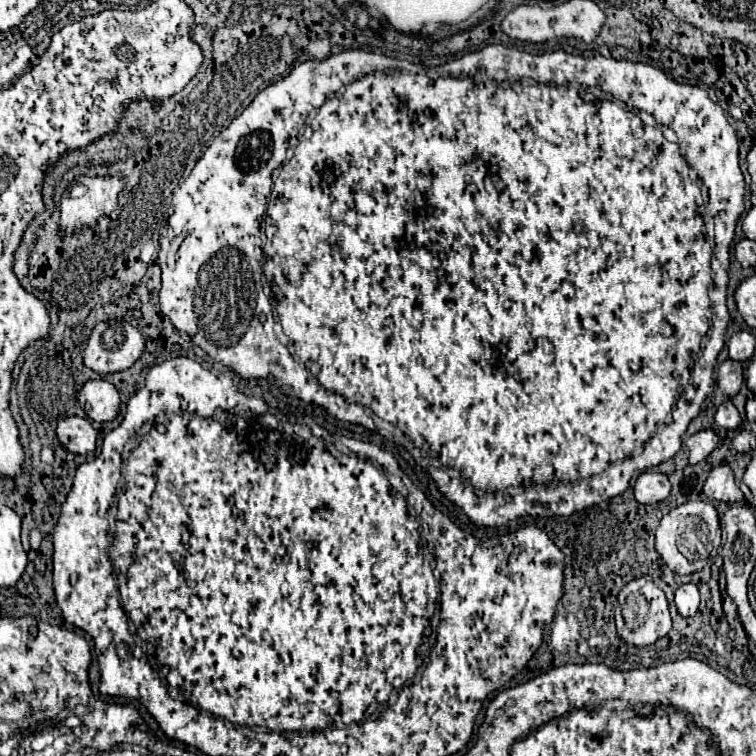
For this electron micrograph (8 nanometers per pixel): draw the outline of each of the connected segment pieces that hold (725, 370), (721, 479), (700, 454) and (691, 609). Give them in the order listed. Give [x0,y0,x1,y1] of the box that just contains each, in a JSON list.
[[716,358,744,398],[704,466,744,502],[686,430,720,464],[676,584,700,618]]

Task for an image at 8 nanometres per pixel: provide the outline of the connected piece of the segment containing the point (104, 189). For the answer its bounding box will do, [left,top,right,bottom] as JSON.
[60,176,124,232]

